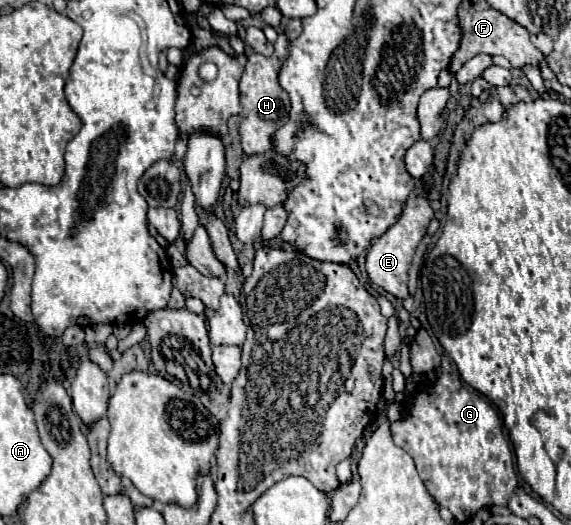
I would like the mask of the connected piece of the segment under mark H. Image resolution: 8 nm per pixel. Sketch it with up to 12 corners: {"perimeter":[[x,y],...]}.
{"perimeter":[[289,40],[271,56],[249,54],[241,88],[247,156],[273,146],[291,102],[279,86]]}

